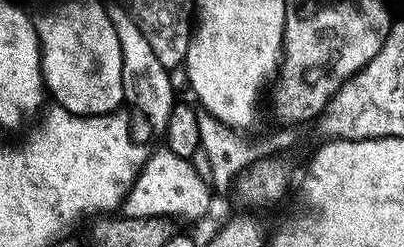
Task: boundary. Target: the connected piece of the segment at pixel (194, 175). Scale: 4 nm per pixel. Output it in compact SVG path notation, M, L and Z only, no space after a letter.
M166 147L150 152L121 204L122 214L129 219L174 219L182 216L193 221L203 218L211 207L213 191L195 165L192 160L177 157Z

